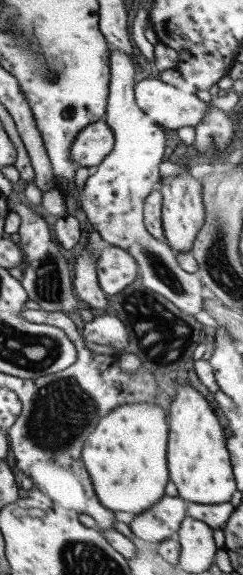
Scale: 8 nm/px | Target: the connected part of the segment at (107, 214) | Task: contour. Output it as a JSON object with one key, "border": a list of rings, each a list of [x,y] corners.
{"border":[[[110,49],[110,82],[109,82],[109,95],[106,105],[106,116],[104,117],[105,123],[111,128],[114,133],[114,146],[106,155],[102,162],[95,166],[93,175],[87,178],[85,187],[83,188],[83,196],[79,196],[79,208],[84,212],[84,219],[90,223],[90,227],[94,229],[101,239],[110,243],[115,247],[120,247],[129,252],[133,256],[138,267],[138,273],[141,275],[141,283],[145,287],[155,291],[172,301],[179,309],[186,311],[189,315],[194,316],[202,310],[202,302],[204,299],[201,297],[202,283],[199,283],[199,276],[189,275],[177,264],[175,255],[171,252],[171,248],[159,241],[154,235],[147,231],[144,224],[144,201],[145,198],[155,189],[155,185],[161,182],[159,175],[159,163],[163,161],[165,155],[165,133],[164,128],[152,120],[148,120],[145,111],[143,111],[135,101],[134,98],[134,85],[136,82],[133,80],[135,77],[135,64],[130,57],[123,53],[121,50]]]}

